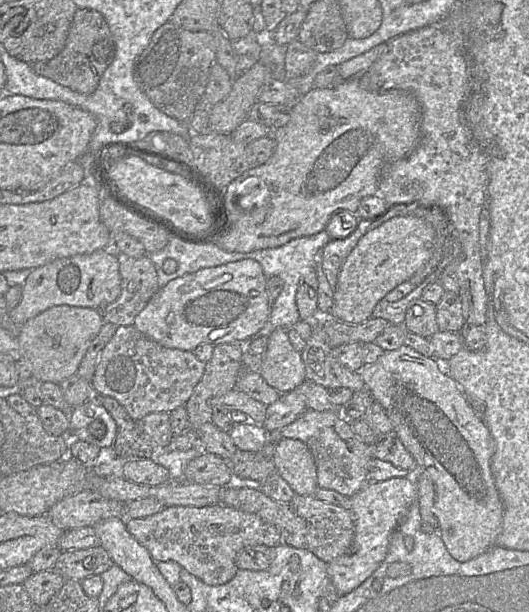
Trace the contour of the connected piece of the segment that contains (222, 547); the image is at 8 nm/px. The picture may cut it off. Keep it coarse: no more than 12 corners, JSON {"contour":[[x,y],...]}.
{"contour":[[223,505],[174,506],[126,529],[155,562],[229,582],[275,526]]}

